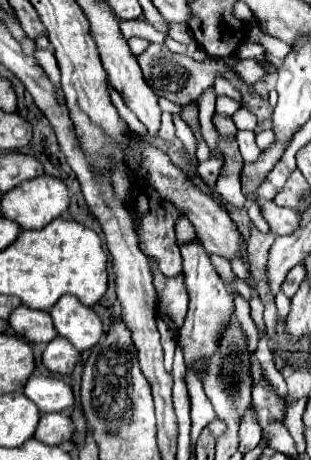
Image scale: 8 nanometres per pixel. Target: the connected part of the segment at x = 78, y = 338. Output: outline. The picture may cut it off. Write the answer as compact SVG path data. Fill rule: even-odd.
M63 295L55 307L51 307L49 315L53 319L55 331L69 339L77 351L91 349L103 335L103 325L95 311L73 295Z

